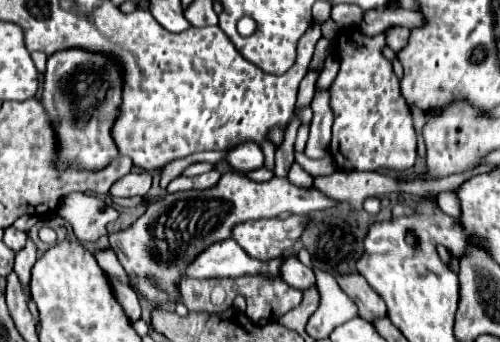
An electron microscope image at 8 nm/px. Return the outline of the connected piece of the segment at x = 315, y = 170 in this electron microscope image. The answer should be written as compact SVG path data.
M295 152L295 161L312 176L330 176L338 170L336 162L321 162L319 159L309 159L303 152Z

